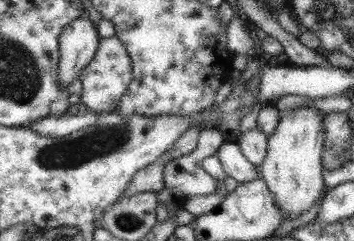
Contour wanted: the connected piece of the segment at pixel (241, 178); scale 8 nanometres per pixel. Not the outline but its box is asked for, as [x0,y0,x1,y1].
[216,141,258,185]

